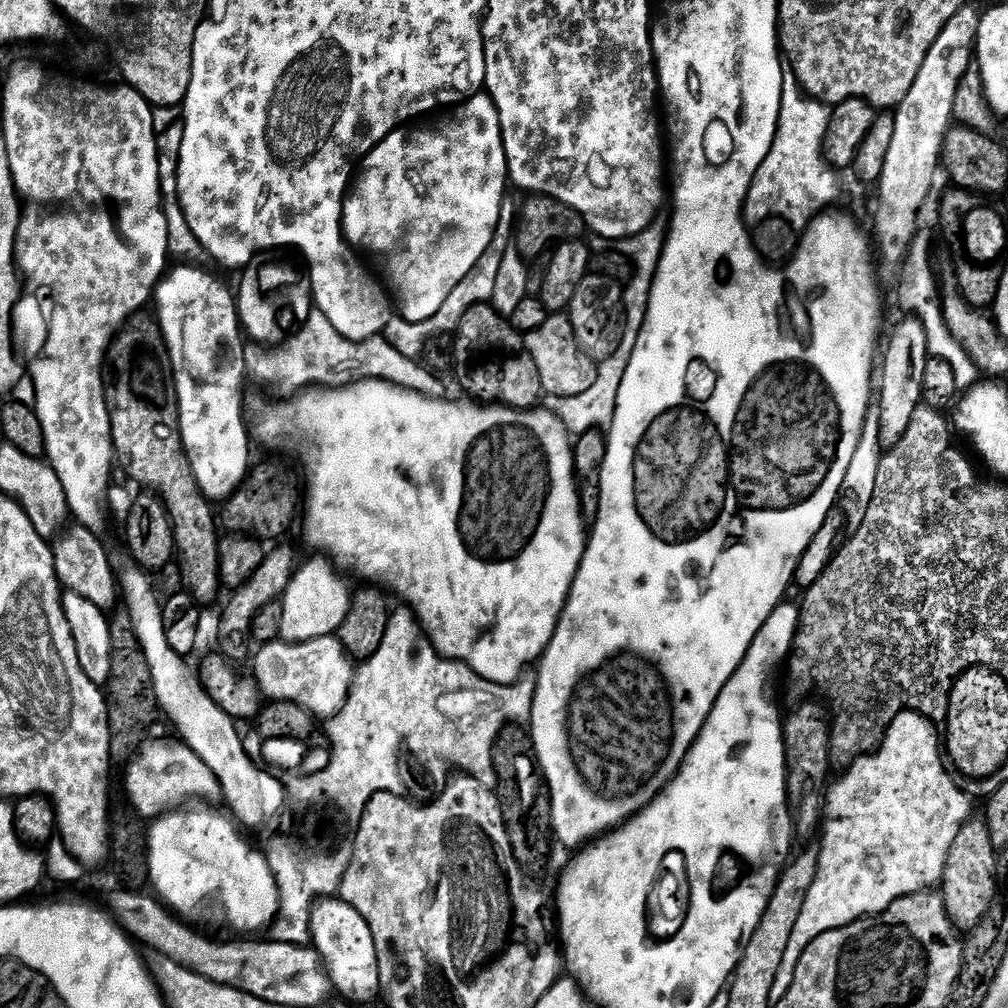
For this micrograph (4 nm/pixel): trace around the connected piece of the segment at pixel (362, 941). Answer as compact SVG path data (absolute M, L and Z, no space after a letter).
M340 898L321 899L311 913L311 939L315 950L324 956L331 979L339 989L341 987L350 996L372 996L381 991L380 951L376 949L376 939L366 918L362 918L362 914L354 910L354 906L344 903Z

